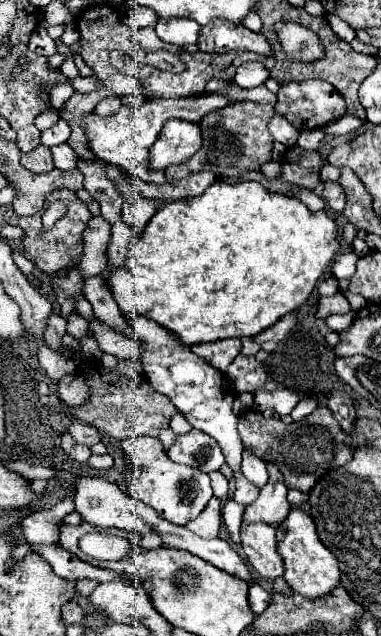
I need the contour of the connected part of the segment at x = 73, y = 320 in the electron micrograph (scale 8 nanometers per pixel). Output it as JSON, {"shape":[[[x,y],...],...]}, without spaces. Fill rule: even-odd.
{"shape":[[[70,312],[70,316],[66,318],[68,322],[68,334],[72,334],[76,340],[80,340],[82,336],[86,336],[86,328],[88,328],[88,322],[78,314],[78,312]]]}

